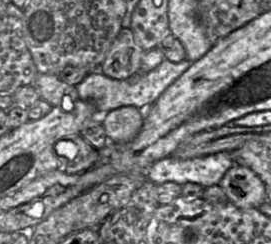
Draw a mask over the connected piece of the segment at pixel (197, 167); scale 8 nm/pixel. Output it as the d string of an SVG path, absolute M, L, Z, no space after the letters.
M228 151L184 160L170 156L151 166L148 179L155 185L165 182L180 185L193 182L210 187L220 184L225 173L233 165L235 163Z

